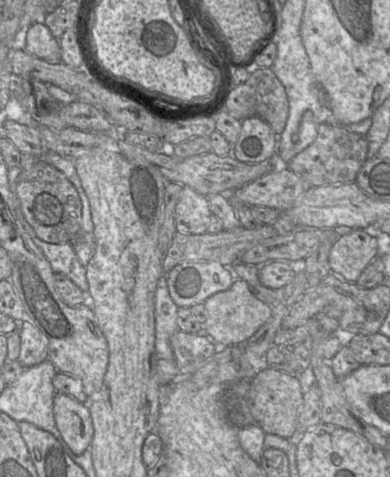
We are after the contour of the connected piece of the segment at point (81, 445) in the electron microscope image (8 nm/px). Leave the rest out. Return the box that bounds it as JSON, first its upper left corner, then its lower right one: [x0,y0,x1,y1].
[53,393,94,455]

